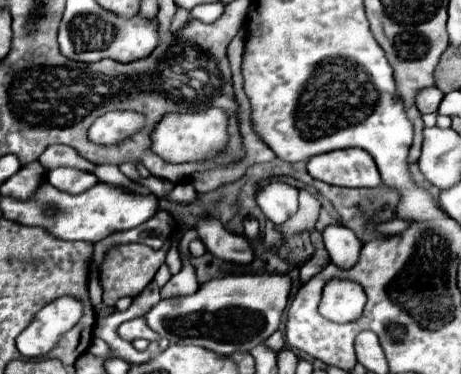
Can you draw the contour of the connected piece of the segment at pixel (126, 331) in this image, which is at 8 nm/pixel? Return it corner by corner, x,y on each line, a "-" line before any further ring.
143,317
125,321
125,323
119,327
119,337
123,337
125,341
133,341
133,339
155,341
155,339
159,339
159,335
155,335
153,329
149,329
145,323
147,323
147,321
145,321

